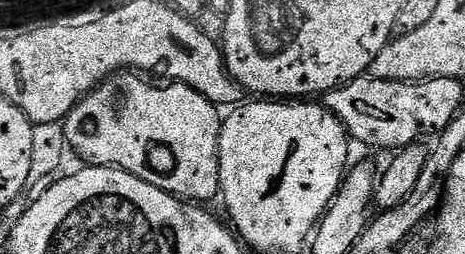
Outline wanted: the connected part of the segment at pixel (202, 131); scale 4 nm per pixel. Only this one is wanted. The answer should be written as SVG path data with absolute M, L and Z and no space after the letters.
M118 73L106 79L104 83L100 83L94 91L89 92L84 99L81 99L75 105L75 109L71 109L71 113L63 120L65 131L65 142L70 148L73 147L79 154L85 158L86 164L94 167L117 167L121 171L131 173L135 177L139 177L143 181L147 181L151 185L155 185L159 189L163 189L168 195L175 195L182 201L205 201L201 199L217 199L221 189L221 178L219 177L219 137L221 136L221 125L223 115L220 110L207 97L203 97L195 89L191 89L185 83L176 81L170 82L165 87L156 87L148 78L142 77L137 73Z

